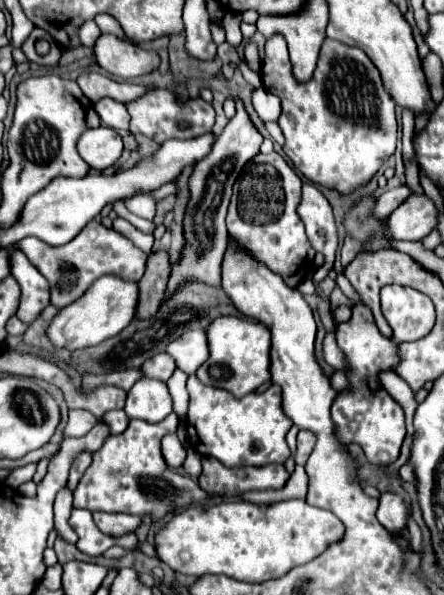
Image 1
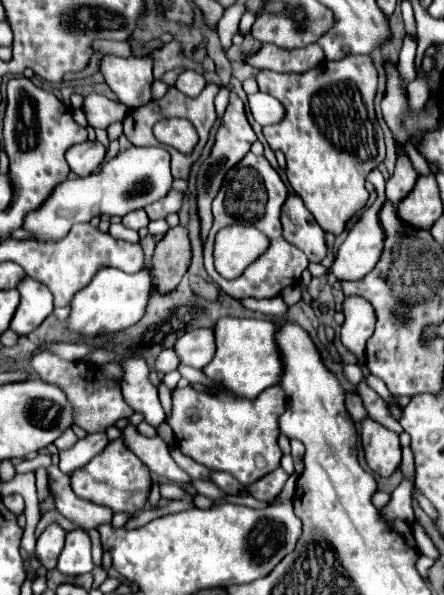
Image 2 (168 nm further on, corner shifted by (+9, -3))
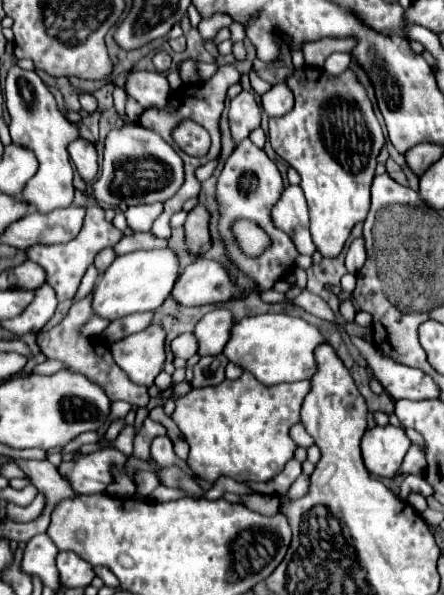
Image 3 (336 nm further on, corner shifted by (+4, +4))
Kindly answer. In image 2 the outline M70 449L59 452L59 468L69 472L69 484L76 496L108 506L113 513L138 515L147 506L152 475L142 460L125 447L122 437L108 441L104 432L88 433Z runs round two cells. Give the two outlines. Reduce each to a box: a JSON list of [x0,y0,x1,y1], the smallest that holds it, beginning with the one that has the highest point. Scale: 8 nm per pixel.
[[59,432,109,472],[69,437,152,515]]

